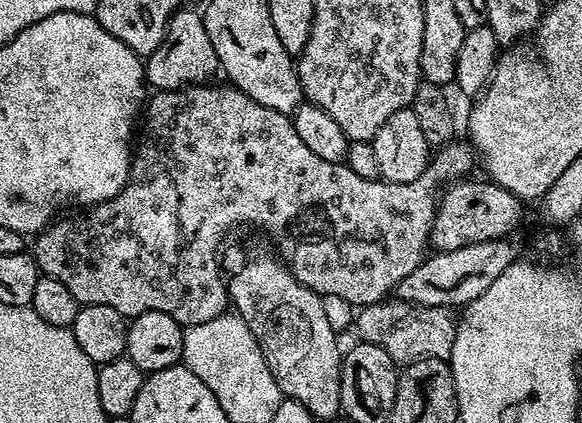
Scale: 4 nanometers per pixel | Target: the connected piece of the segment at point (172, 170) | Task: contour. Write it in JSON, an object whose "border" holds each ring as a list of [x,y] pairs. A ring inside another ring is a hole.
{"border":[[[204,83],[201,85],[189,85],[182,89],[165,89],[159,92],[156,92],[154,96],[150,98],[146,102],[145,105],[145,117],[147,113],[147,122],[143,125],[143,142],[138,142],[137,148],[134,150],[132,159],[131,159],[131,175],[128,180],[127,185],[122,191],[113,199],[109,199],[108,201],[103,201],[100,205],[90,206],[86,211],[80,212],[83,213],[80,217],[67,217],[62,221],[62,219],[56,220],[54,223],[47,226],[46,229],[43,230],[42,233],[38,234],[34,238],[35,241],[35,249],[33,248],[33,256],[35,258],[36,263],[39,265],[39,272],[42,276],[52,277],[53,279],[57,279],[61,283],[65,283],[65,287],[69,287],[69,291],[73,295],[73,299],[77,299],[80,303],[80,306],[84,305],[104,305],[105,307],[113,307],[113,311],[117,311],[125,318],[133,318],[137,315],[141,315],[145,311],[165,311],[165,315],[173,315],[173,319],[177,319],[177,323],[184,327],[188,325],[196,325],[197,323],[209,323],[209,319],[217,319],[217,315],[221,315],[222,313],[228,312],[229,309],[229,298],[227,296],[227,283],[224,277],[224,274],[219,274],[219,261],[215,256],[219,253],[219,240],[222,239],[223,236],[226,235],[230,229],[235,229],[238,225],[260,225],[261,228],[264,229],[265,232],[268,233],[269,236],[275,240],[274,248],[277,250],[278,256],[282,258],[284,262],[289,263],[289,268],[291,273],[297,278],[302,285],[305,287],[309,287],[313,290],[314,293],[318,293],[320,297],[324,297],[325,295],[341,295],[341,299],[345,299],[351,304],[353,307],[362,307],[365,305],[376,305],[378,301],[384,300],[388,295],[394,294],[396,290],[399,288],[399,284],[401,283],[401,279],[405,279],[405,275],[409,275],[425,260],[425,254],[429,249],[429,242],[431,240],[431,228],[433,227],[433,223],[435,222],[435,211],[437,208],[437,194],[440,192],[441,187],[446,186],[448,183],[454,183],[460,179],[466,178],[468,176],[467,173],[471,169],[471,157],[473,161],[473,149],[470,144],[464,143],[462,145],[459,139],[456,139],[451,142],[450,145],[442,146],[438,150],[439,153],[430,158],[427,162],[427,169],[424,173],[416,179],[413,183],[393,183],[392,181],[384,181],[382,179],[361,179],[361,175],[357,175],[357,171],[353,171],[347,166],[345,163],[340,163],[338,165],[334,165],[333,163],[329,163],[329,159],[321,159],[318,155],[313,155],[313,151],[309,151],[309,147],[305,147],[305,142],[301,140],[301,135],[297,135],[297,131],[295,130],[294,120],[288,114],[282,113],[281,111],[273,111],[269,107],[265,107],[261,103],[257,103],[253,99],[249,99],[249,95],[245,95],[242,93],[240,89],[235,88],[234,85],[230,83],[222,83],[223,85],[215,85],[216,83]]]}

